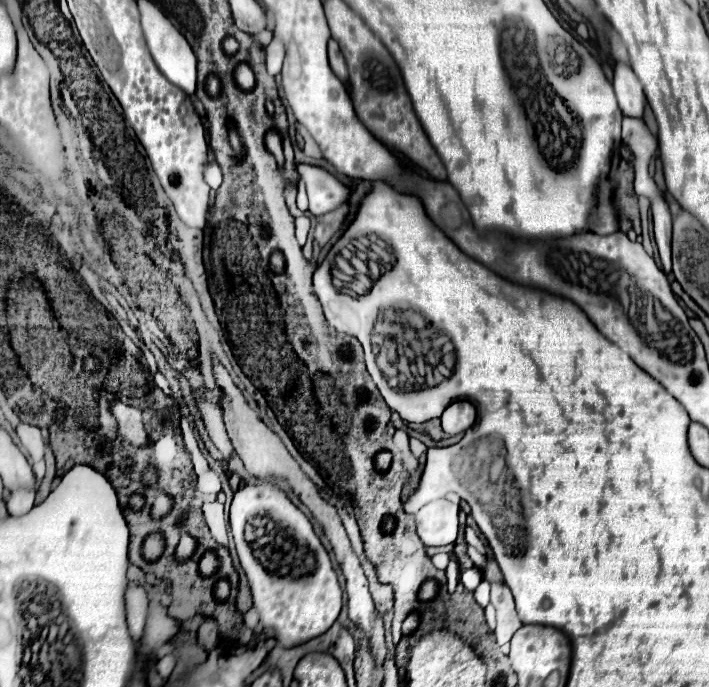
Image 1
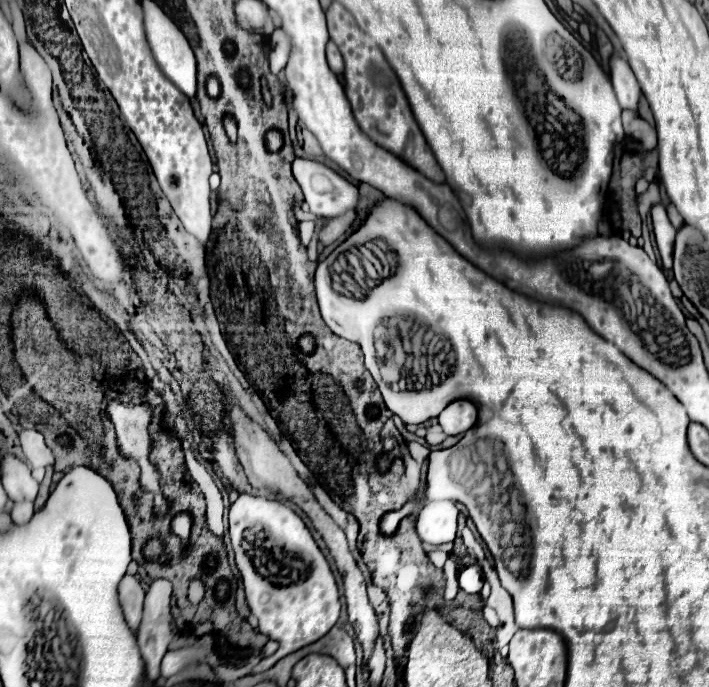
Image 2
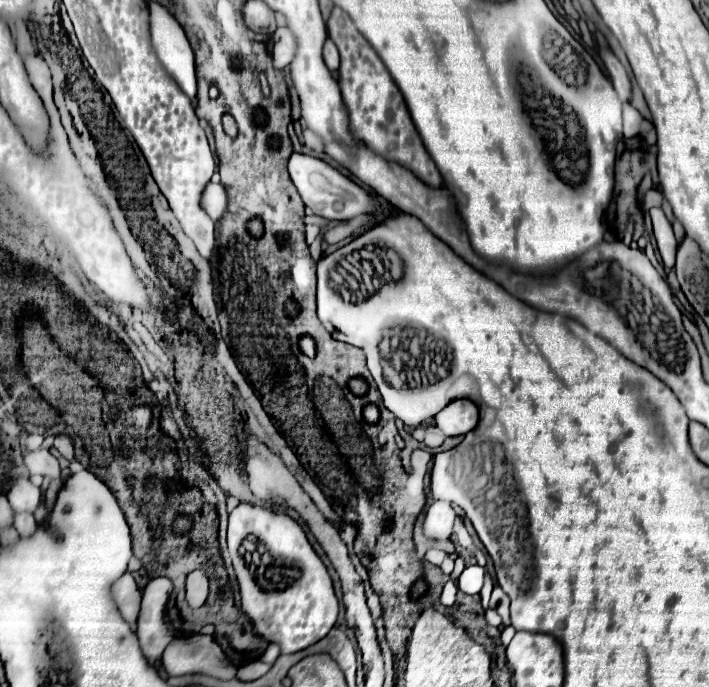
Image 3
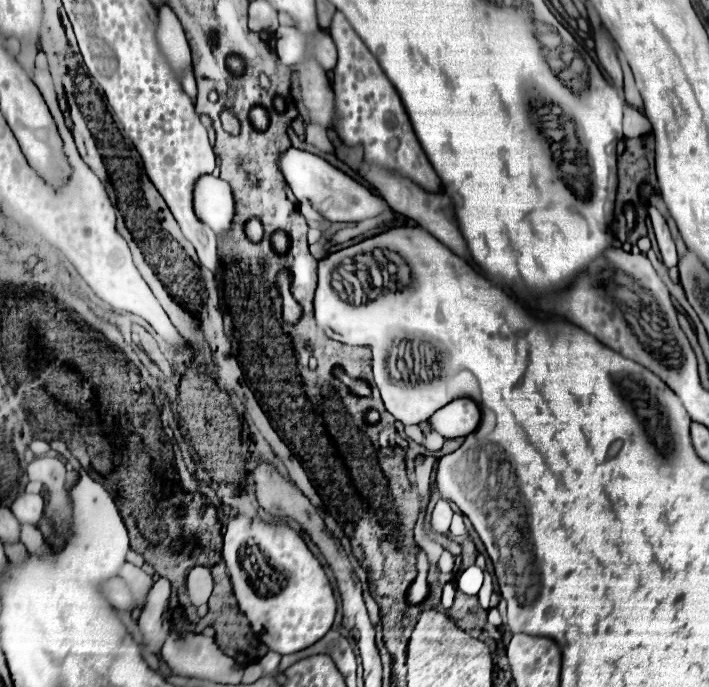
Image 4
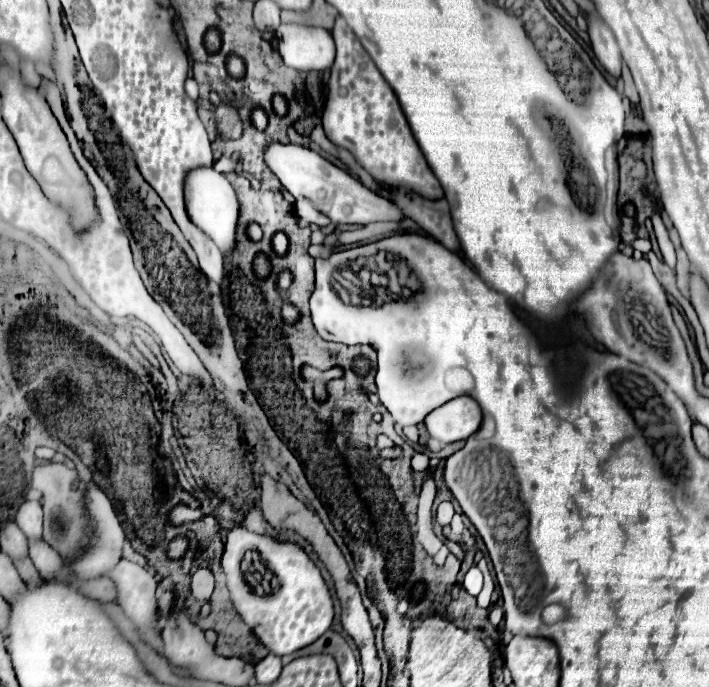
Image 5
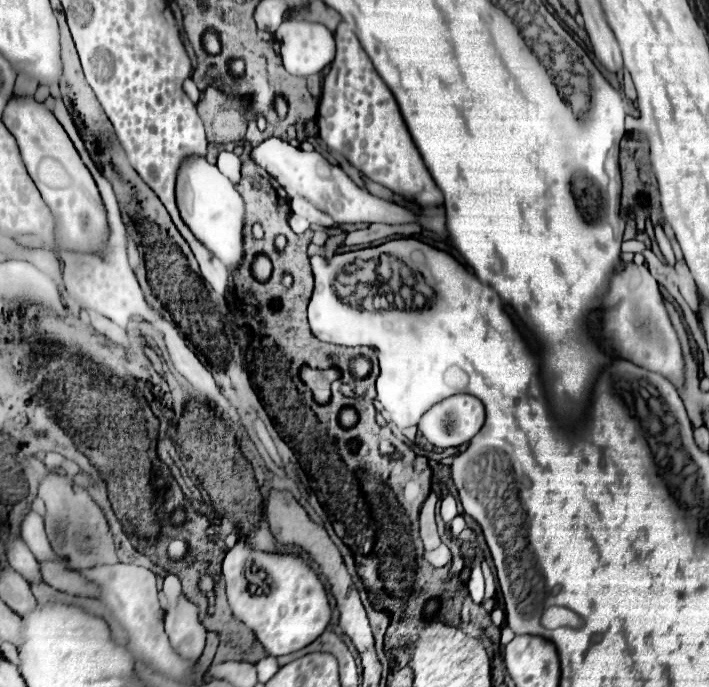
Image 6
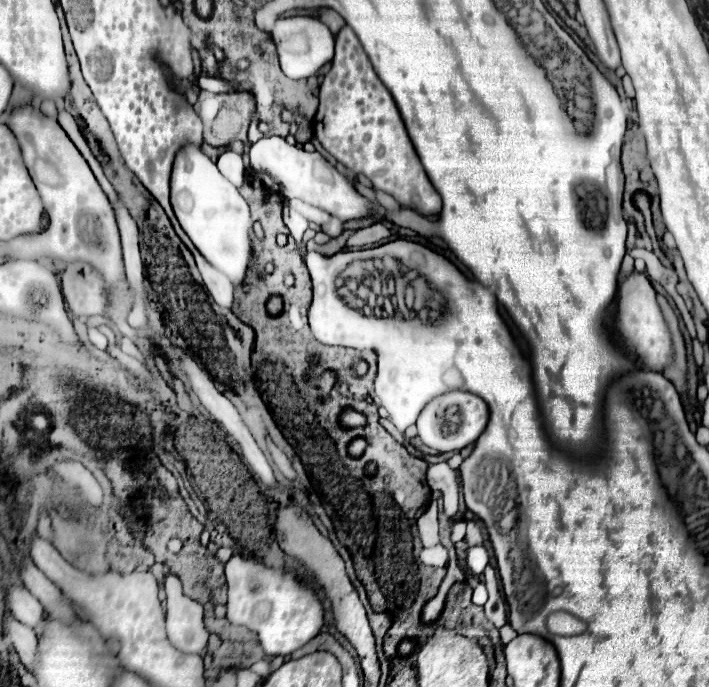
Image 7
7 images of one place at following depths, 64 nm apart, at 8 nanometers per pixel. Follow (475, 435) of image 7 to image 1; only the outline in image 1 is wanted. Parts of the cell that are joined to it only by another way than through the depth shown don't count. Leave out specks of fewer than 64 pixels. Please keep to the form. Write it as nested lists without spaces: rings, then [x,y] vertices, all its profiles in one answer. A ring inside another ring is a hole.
[[[454,402],[442,412],[440,420],[446,434],[466,432],[476,422],[476,408],[470,402]]]

